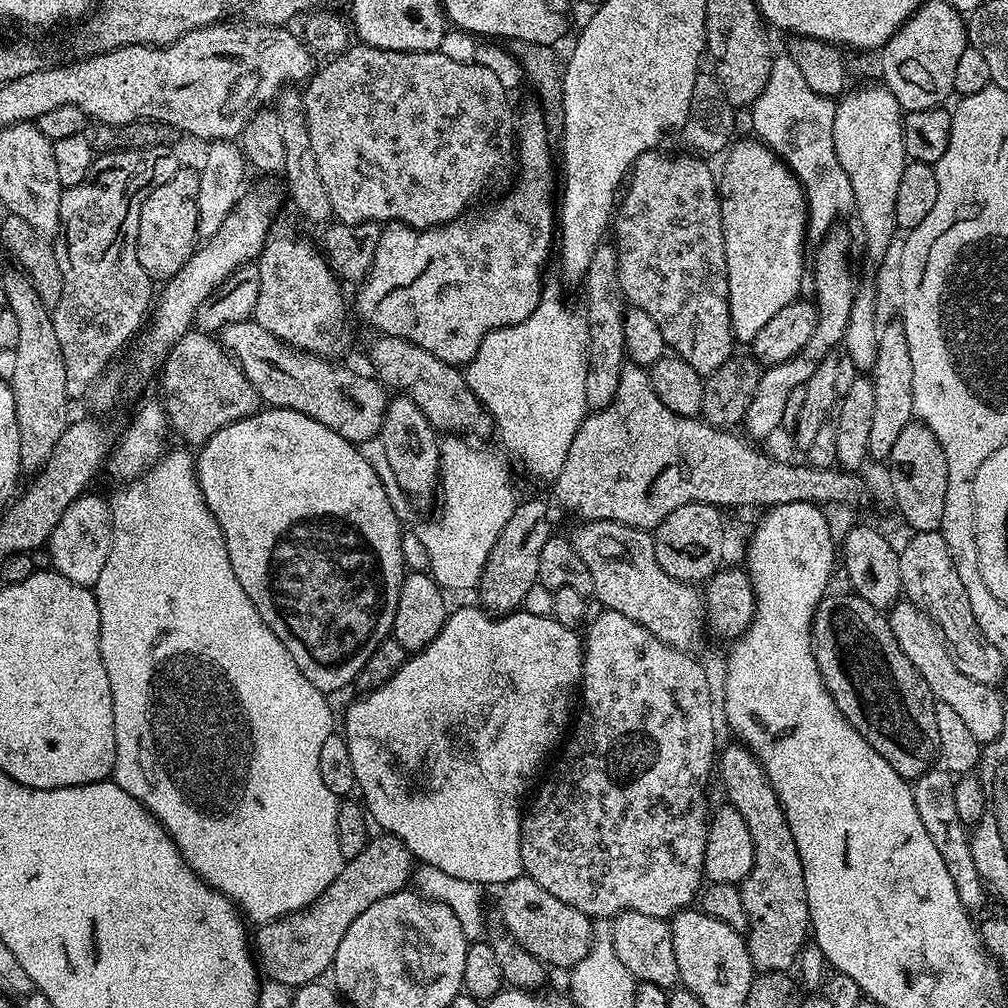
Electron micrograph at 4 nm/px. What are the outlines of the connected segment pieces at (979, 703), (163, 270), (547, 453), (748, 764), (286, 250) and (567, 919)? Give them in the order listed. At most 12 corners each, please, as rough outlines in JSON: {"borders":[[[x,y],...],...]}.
{"borders":[[[907,598],[888,625],[937,701],[982,746],[1006,718],[997,689],[954,666],[938,626]],[[195,167],[142,202],[136,253],[167,282],[198,247]],[[543,289],[466,366],[500,440],[556,477],[589,411],[588,323]],[[719,749],[727,803],[754,842],[738,886],[753,969],[788,972],[810,936],[806,882],[750,749]],[[269,239],[254,319],[314,356],[344,352],[342,287],[319,247]],[[521,874],[503,885],[503,931],[571,970],[593,917]]]}

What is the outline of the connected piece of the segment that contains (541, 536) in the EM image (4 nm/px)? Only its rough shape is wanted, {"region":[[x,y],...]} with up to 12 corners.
{"region":[[544,500],[517,503],[480,575],[479,607],[507,616],[540,578],[554,534]]}

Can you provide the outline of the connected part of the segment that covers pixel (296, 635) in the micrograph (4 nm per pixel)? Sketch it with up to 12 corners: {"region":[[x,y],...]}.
{"region":[[271,406],[195,462],[234,578],[317,690],[406,575],[374,466]]}

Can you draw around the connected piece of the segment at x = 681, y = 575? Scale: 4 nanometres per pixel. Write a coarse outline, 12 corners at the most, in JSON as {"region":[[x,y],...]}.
{"region":[[714,504],[678,506],[652,532],[670,578],[707,582],[725,563]]}

